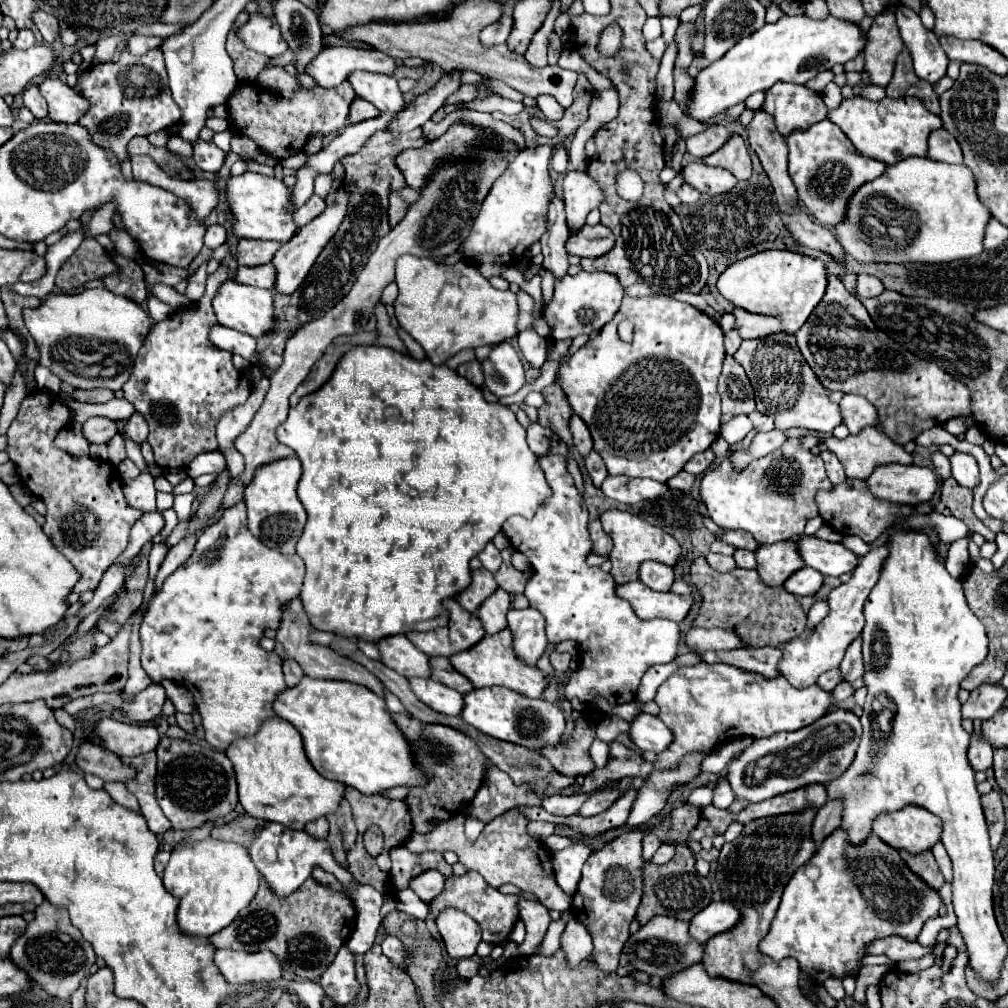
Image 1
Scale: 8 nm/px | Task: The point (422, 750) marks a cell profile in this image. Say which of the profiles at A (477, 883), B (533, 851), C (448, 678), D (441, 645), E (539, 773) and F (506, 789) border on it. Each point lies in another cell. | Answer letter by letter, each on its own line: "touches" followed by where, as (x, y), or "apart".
A: apart
B: touches (438, 824)
C: apart
D: apart
E: touches (481, 751)
F: touches (480, 785)

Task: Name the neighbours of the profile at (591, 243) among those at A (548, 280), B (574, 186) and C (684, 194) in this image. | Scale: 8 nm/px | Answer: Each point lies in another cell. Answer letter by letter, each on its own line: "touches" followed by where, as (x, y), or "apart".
A: apart
B: touches (578, 230)
C: apart

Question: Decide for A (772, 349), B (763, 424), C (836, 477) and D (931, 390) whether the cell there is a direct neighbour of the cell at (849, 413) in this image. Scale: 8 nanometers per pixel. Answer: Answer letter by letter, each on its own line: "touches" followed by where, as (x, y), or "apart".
A: touches (840, 413)
B: apart
C: apart
D: touches (870, 402)

